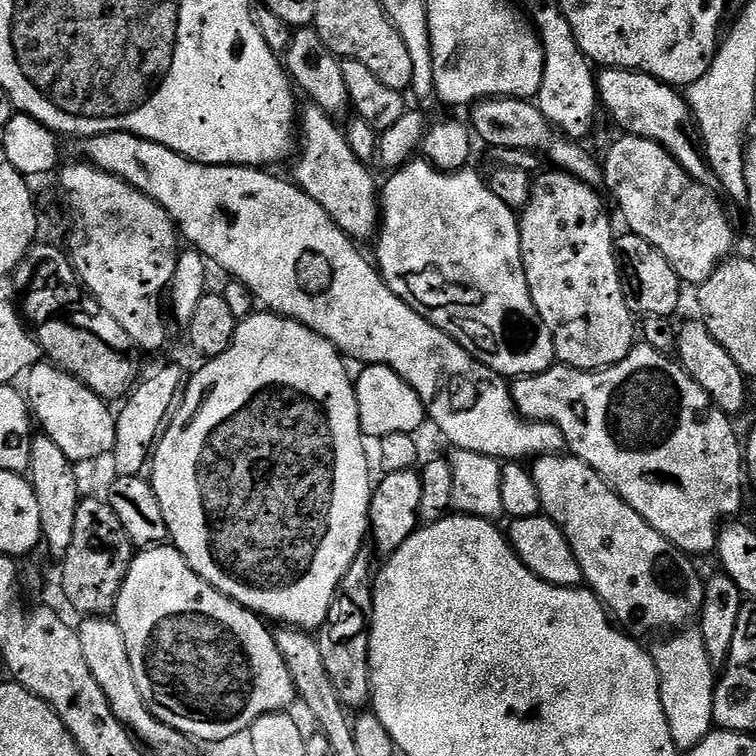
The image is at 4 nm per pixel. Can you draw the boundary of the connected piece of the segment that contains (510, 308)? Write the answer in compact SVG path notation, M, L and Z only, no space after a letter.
M413 158L403 168L395 169L389 175L392 177L385 184L383 181L382 184L382 195L380 196L382 223L374 240L374 245L376 244L374 263L395 296L402 298L402 302L406 302L415 312L422 314L422 318L426 318L434 326L438 326L438 330L442 330L450 338L454 338L454 342L458 342L475 360L482 361L495 375L515 378L542 374L557 363L556 351L550 330L542 322L542 318L530 298L530 286L526 282L526 270L522 262L520 221L513 208L506 206L506 202L494 198L485 177L483 175L480 177L478 173L472 171L439 172L435 166L423 158Z

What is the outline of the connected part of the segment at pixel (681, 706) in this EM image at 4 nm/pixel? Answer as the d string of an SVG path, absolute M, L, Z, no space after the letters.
M680 630L669 636L672 636L669 640L651 649L652 660L658 670L662 710L670 726L670 738L674 738L674 746L686 754L713 731L712 711L718 672L712 667L699 631Z

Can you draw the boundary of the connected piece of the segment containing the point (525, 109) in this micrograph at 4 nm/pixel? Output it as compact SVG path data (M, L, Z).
M485 98L471 105L470 112L472 112L471 131L479 139L481 136L490 147L496 148L495 150L535 152L543 154L546 160L548 155L548 160L552 163L549 165L553 169L569 172L584 184L596 186L601 183L601 161L587 147L584 149L583 143L569 140L567 136L553 128L550 121L536 109L535 103L511 98Z

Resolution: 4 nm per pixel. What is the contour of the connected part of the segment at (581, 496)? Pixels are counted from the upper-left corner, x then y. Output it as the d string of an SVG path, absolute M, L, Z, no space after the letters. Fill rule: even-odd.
M571 454L537 456L531 461L530 471L534 486L538 486L543 515L549 516L562 530L566 542L570 542L570 550L574 550L574 558L578 558L582 566L584 584L621 625L633 624L644 632L660 632L663 628L680 630L699 617L706 595L706 580L692 565L695 564L693 557L662 538L662 534L651 528L642 514L635 512L597 472L586 466L586 462Z

